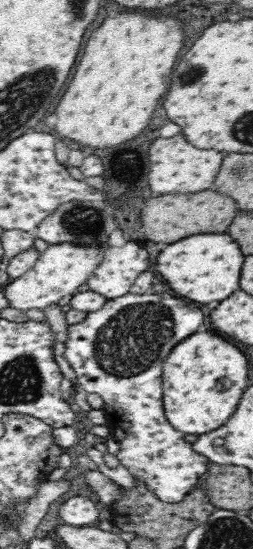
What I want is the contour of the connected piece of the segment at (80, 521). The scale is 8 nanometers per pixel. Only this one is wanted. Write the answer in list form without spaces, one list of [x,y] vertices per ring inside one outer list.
[[[75,495],[60,504],[60,517],[66,525],[85,527],[99,523],[99,508],[94,500],[84,495]]]

